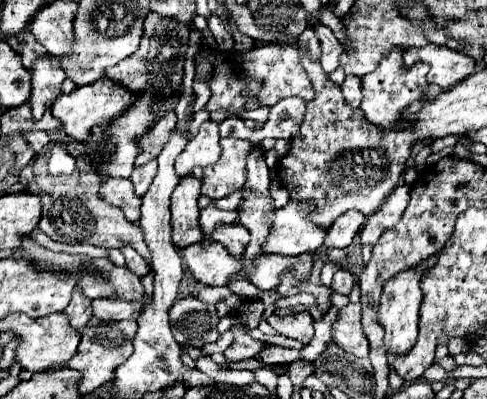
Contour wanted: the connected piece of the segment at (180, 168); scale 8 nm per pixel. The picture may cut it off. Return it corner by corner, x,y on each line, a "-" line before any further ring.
205,121
199,133
187,143
183,153
175,159
175,173
179,179
191,175
195,167
209,167
221,157
219,147
219,127
213,121

